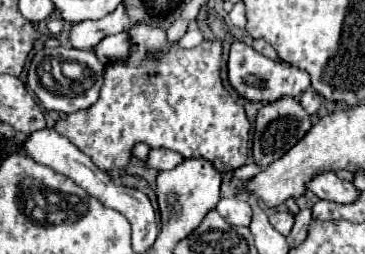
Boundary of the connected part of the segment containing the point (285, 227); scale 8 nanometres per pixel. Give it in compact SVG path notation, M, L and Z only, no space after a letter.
M275 211L269 215L269 223L283 235L289 235L293 227L293 215L289 211Z

